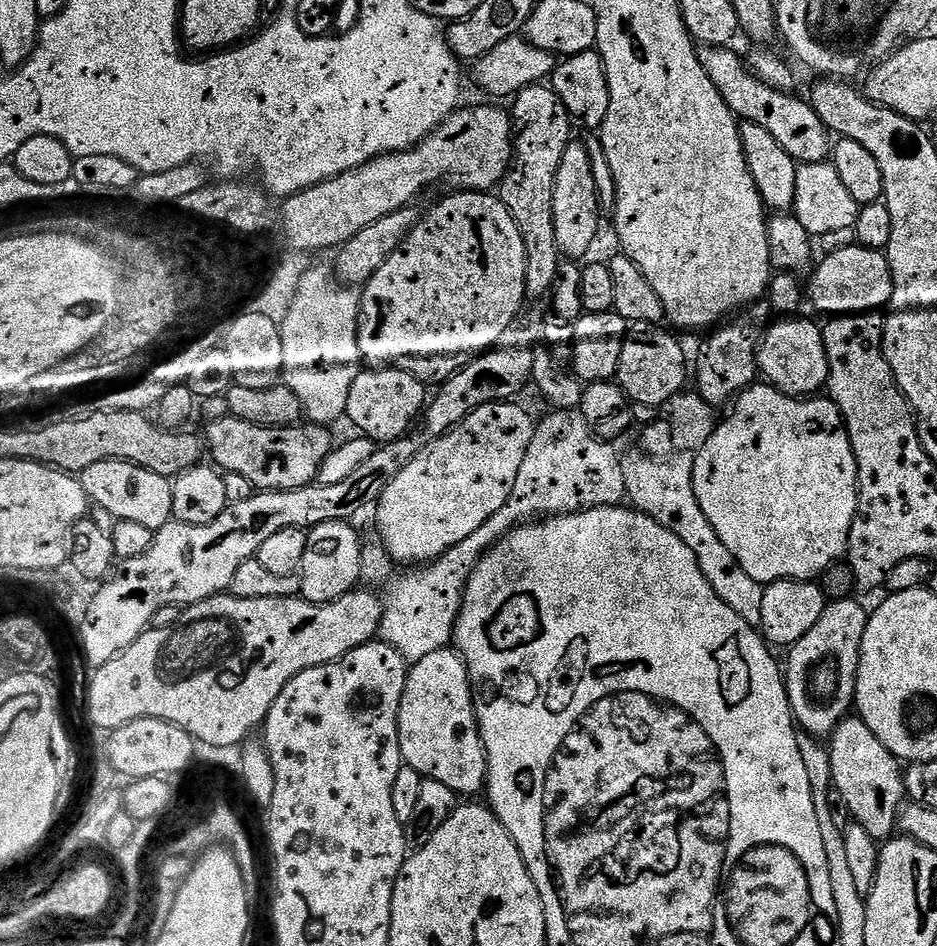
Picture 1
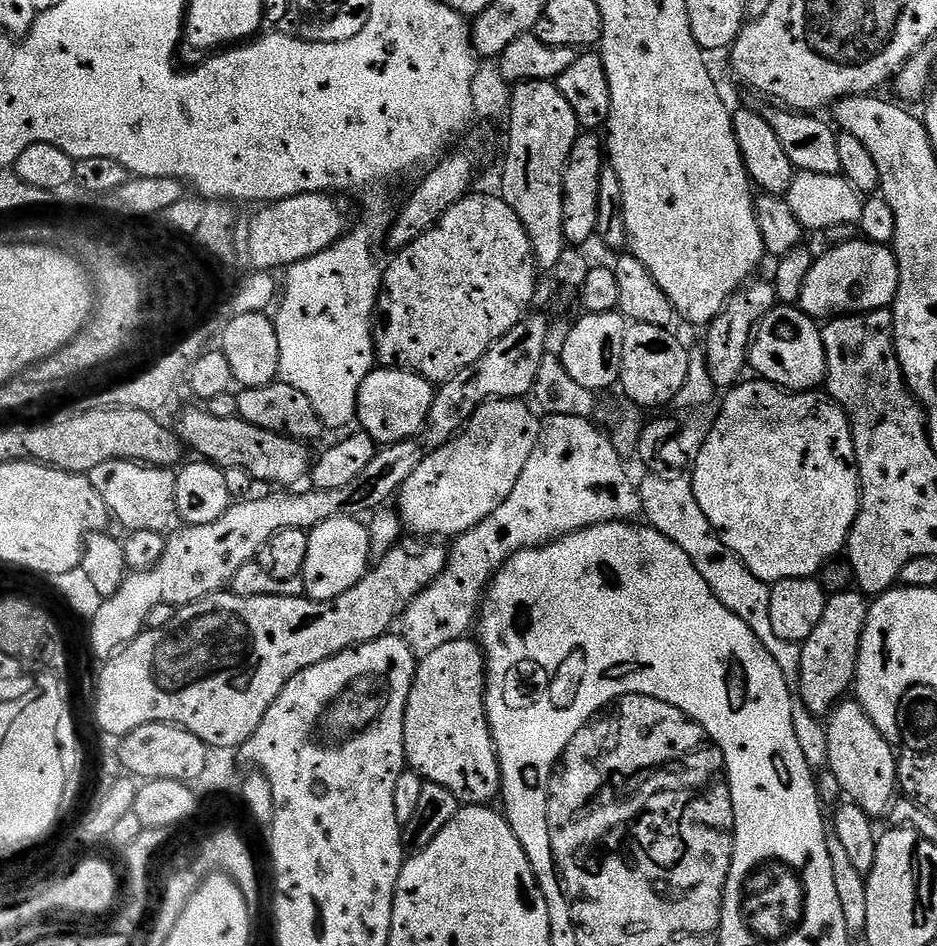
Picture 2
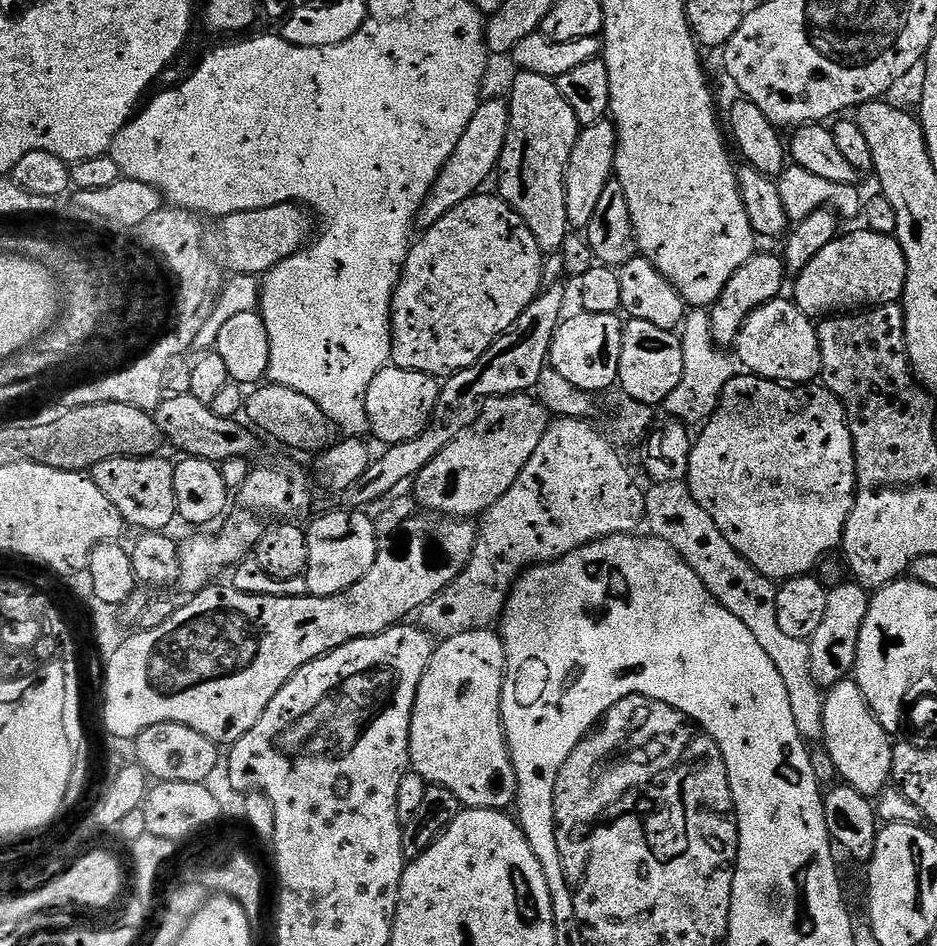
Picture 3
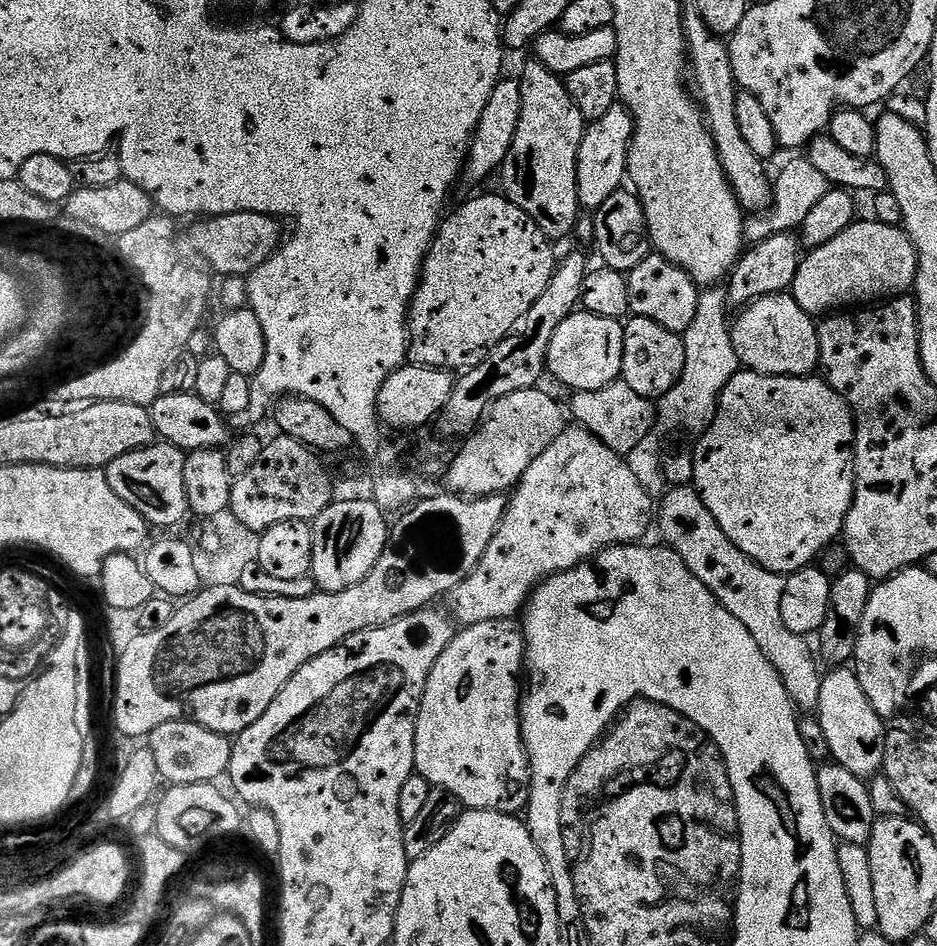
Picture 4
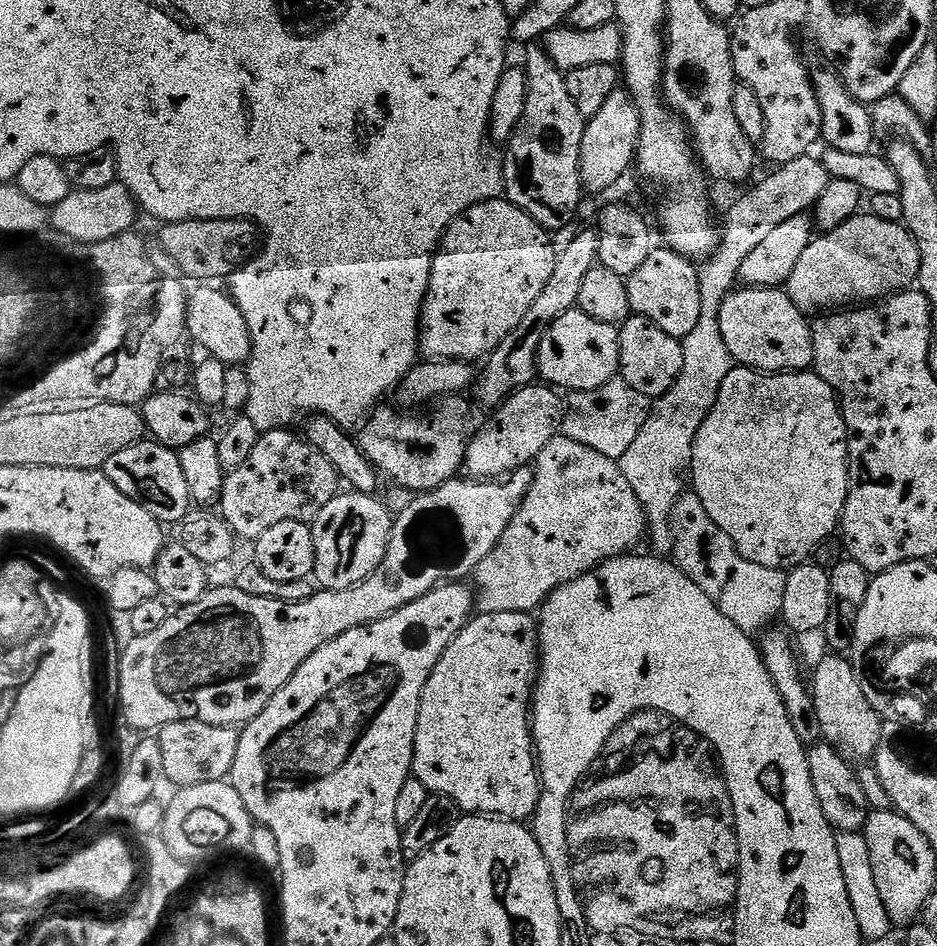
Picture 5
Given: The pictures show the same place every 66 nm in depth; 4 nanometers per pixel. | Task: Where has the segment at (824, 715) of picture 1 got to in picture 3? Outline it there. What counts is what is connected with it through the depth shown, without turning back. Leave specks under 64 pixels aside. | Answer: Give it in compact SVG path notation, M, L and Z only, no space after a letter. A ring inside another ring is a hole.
M855 582L844 583L829 591L826 618L822 618L822 626L814 630L812 639L808 641L810 674L821 690L834 687L838 681L845 679L855 669L858 634L862 630L862 622L866 622L869 599L869 589Z

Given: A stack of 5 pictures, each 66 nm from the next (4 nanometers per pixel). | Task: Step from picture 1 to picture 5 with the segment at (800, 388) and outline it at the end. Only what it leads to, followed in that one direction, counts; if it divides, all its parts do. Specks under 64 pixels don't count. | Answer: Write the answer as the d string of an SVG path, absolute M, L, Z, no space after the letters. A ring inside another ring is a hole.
M737 287L722 302L720 325L722 338L726 338L726 350L730 350L737 365L769 374L803 372L813 367L812 325L809 317L794 306L787 291Z

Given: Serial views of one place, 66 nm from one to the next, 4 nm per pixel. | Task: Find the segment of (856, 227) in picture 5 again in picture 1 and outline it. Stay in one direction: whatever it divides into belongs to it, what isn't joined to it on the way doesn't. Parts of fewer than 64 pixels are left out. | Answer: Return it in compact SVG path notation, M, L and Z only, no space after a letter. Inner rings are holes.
M851 247L830 253L821 264L819 261L811 273L812 281L806 284L807 303L812 303L820 312L828 312L829 317L874 312L883 309L883 304L892 303L894 282L887 255L874 248Z

